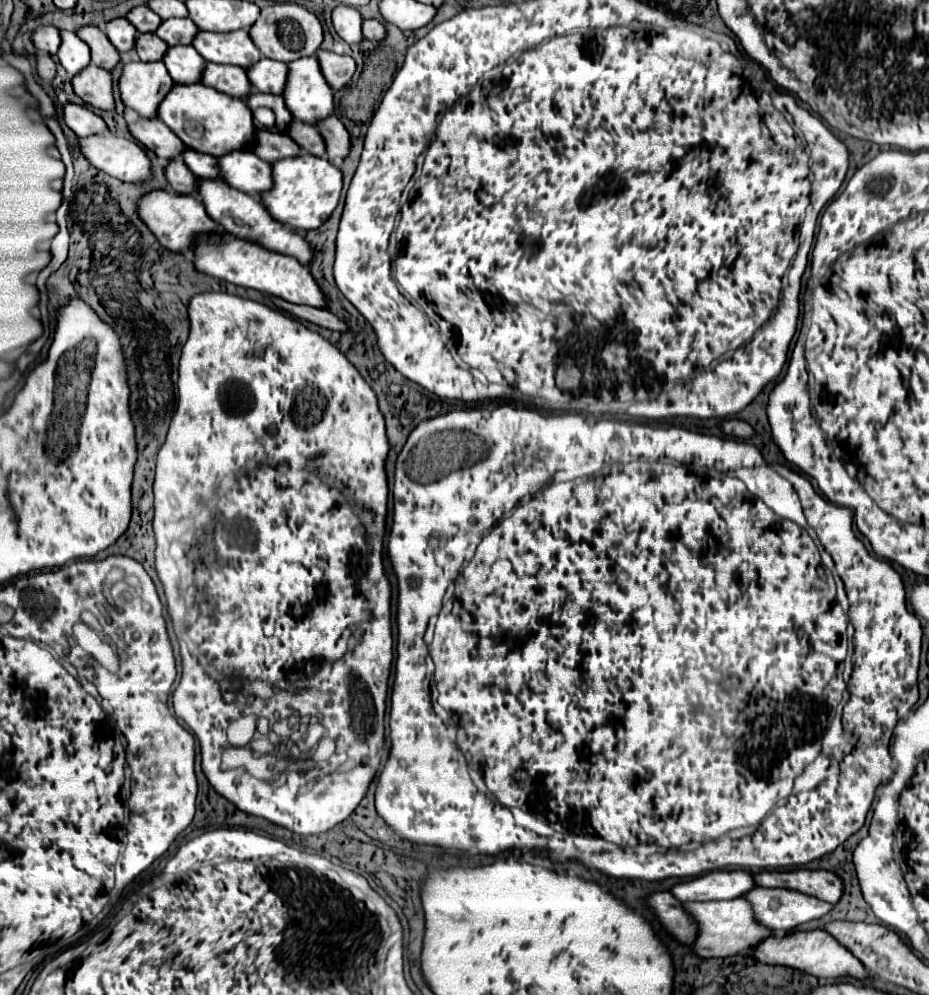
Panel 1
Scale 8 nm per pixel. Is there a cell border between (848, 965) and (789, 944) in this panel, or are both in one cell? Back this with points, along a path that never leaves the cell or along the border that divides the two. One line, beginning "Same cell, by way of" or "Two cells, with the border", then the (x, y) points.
Same cell, by way of (790, 944)

